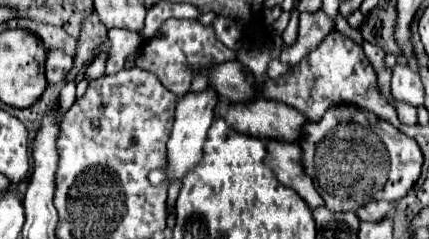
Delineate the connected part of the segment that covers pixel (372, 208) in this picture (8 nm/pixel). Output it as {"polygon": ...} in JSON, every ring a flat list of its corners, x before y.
{"polygon":[[371,201,371,203,363,205,363,209,357,209,357,217,361,221,377,223,377,221,383,221,391,211,393,211,391,203,387,203,387,201]]}

